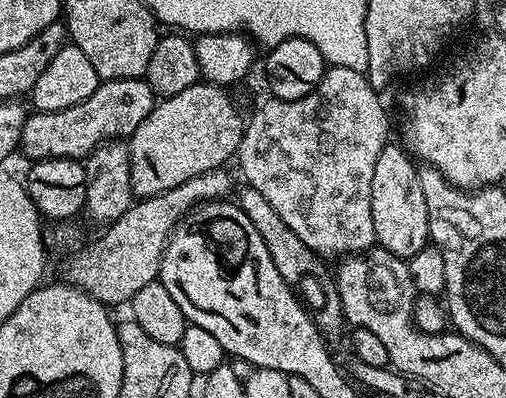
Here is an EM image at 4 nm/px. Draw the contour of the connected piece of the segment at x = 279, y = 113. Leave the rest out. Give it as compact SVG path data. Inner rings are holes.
M329 66L321 82L307 96L299 100L283 100L270 97L245 123L245 135L241 137L241 143L235 155L235 162L241 165L241 174L246 178L247 186L256 190L271 204L283 223L302 241L302 244L314 251L315 254L341 254L340 256L352 256L363 254L366 250L374 249L377 237L375 236L375 220L371 220L371 176L375 176L375 160L379 160L379 152L390 141L389 138L389 114L381 103L382 95L374 90L373 85L365 74L355 72L351 68L339 68Z

